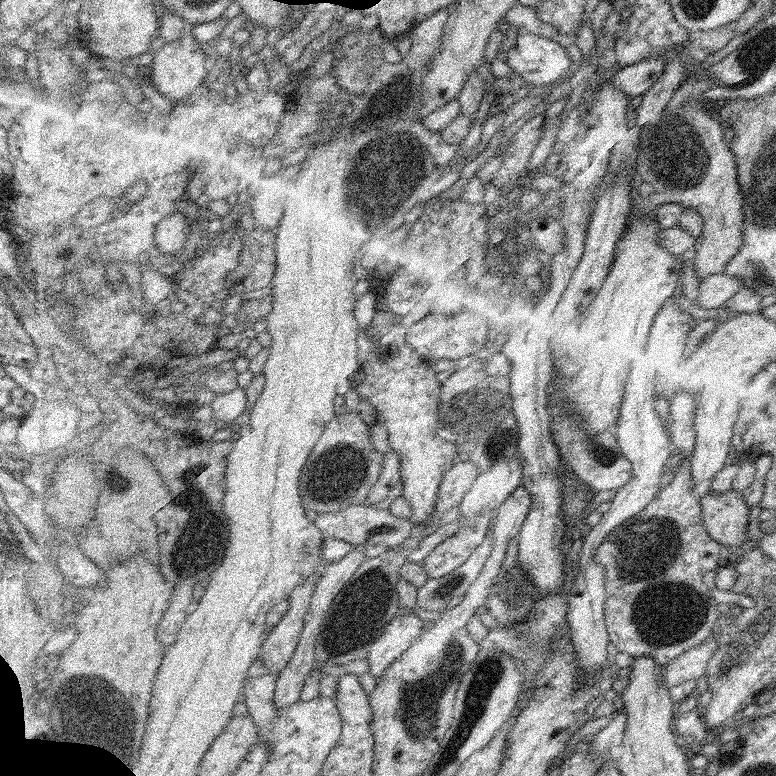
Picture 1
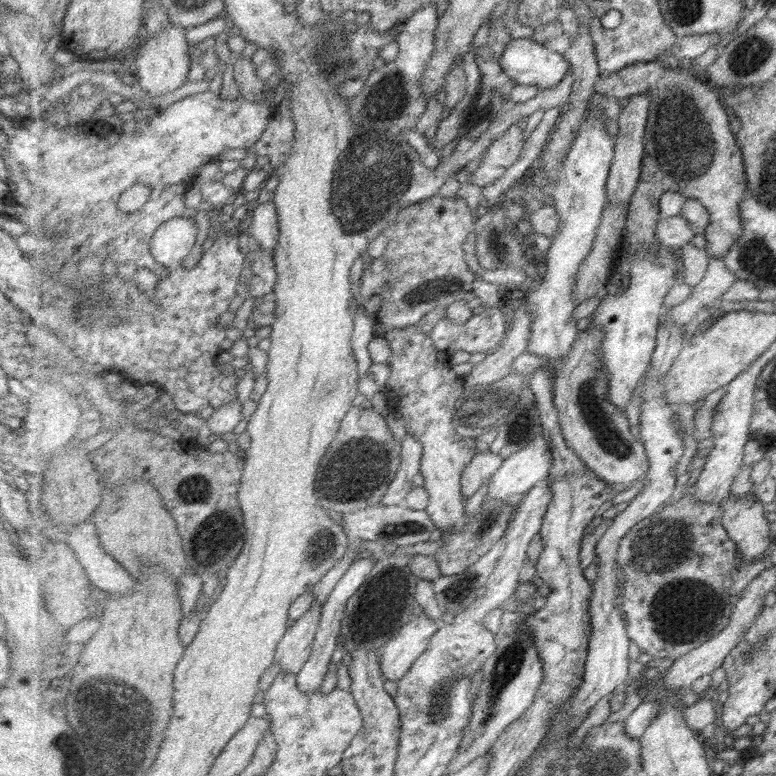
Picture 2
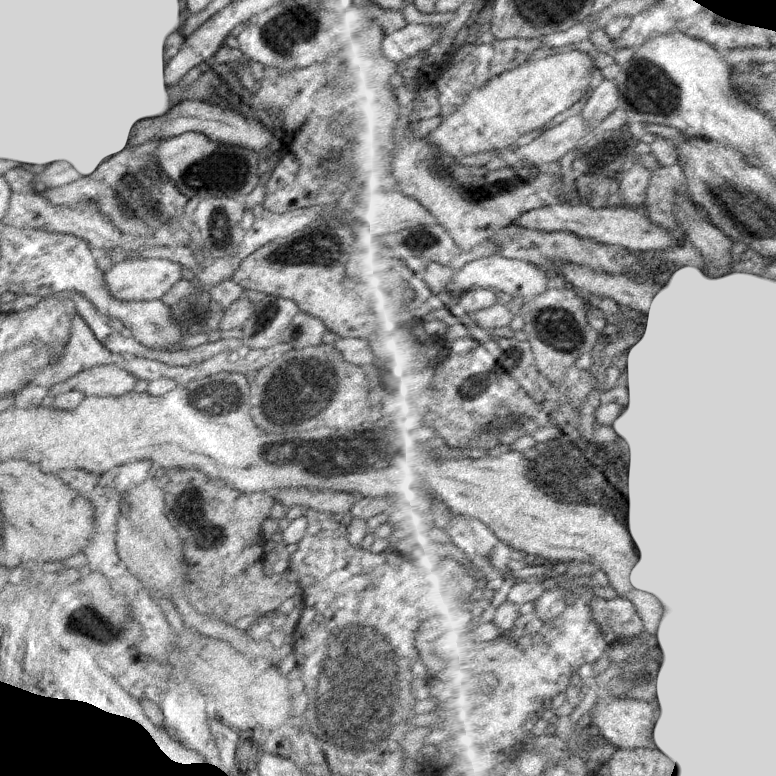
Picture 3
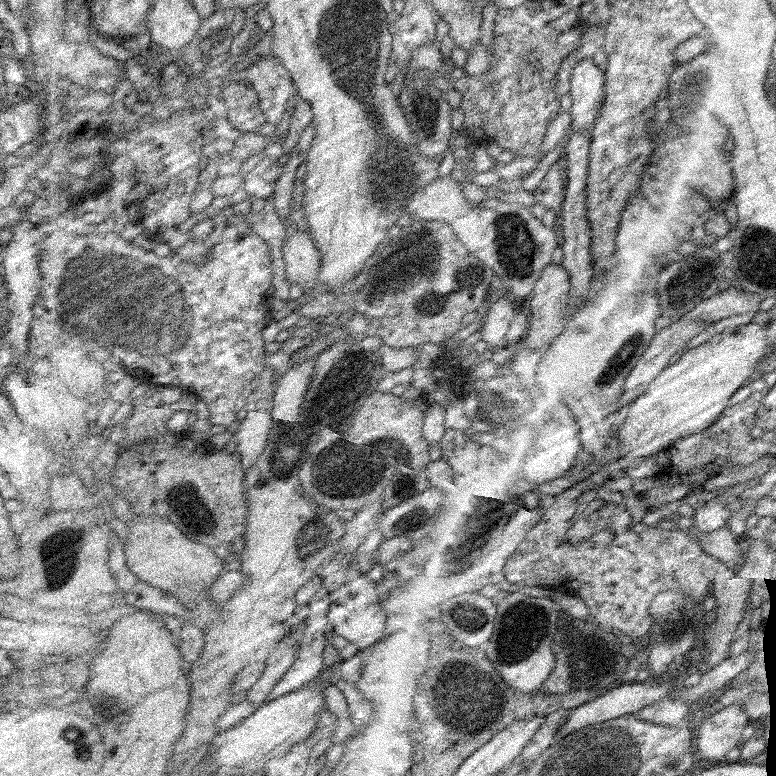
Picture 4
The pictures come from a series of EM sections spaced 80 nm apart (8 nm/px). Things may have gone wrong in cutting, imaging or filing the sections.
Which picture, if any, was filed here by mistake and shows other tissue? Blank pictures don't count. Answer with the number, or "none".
none

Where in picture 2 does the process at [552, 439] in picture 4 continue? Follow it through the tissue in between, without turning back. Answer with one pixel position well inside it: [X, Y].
[518, 474]

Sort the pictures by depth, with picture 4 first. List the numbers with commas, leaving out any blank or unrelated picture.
4, 3, 2, 1

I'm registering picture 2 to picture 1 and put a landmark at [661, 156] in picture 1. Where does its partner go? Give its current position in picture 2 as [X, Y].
[665, 147]

